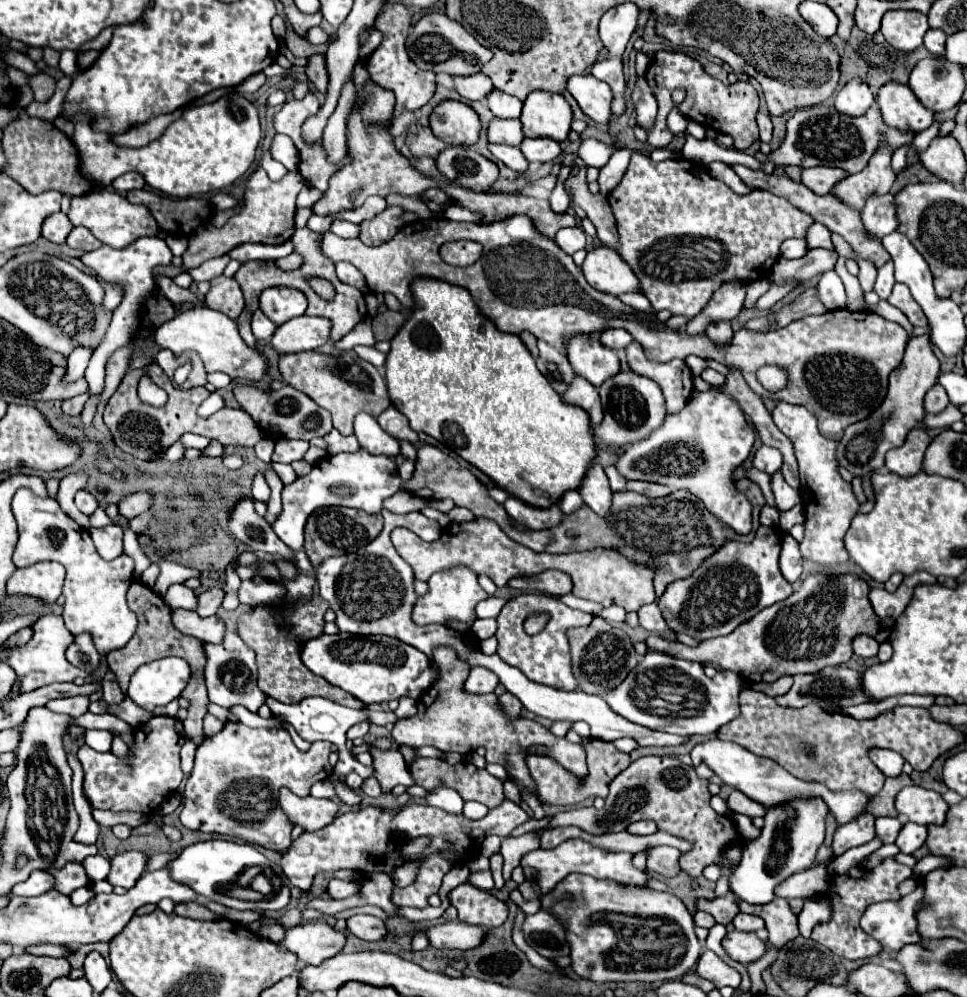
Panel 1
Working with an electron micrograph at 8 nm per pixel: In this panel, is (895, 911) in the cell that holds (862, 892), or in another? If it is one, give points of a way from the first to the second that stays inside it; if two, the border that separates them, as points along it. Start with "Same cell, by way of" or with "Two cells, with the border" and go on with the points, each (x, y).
Two cells, with the border (882, 948), (880, 942), (877, 942), (877, 940), (869, 936), (861, 928), (861, 918), (871, 904), (882, 901), (898, 901), (900, 897)

